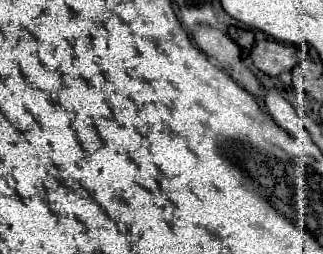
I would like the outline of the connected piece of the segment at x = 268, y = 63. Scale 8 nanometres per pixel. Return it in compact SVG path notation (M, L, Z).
M276 40L256 42L250 56L254 60L254 66L268 76L278 76L280 72L294 70L294 66L300 62L300 54L296 46L282 44Z

